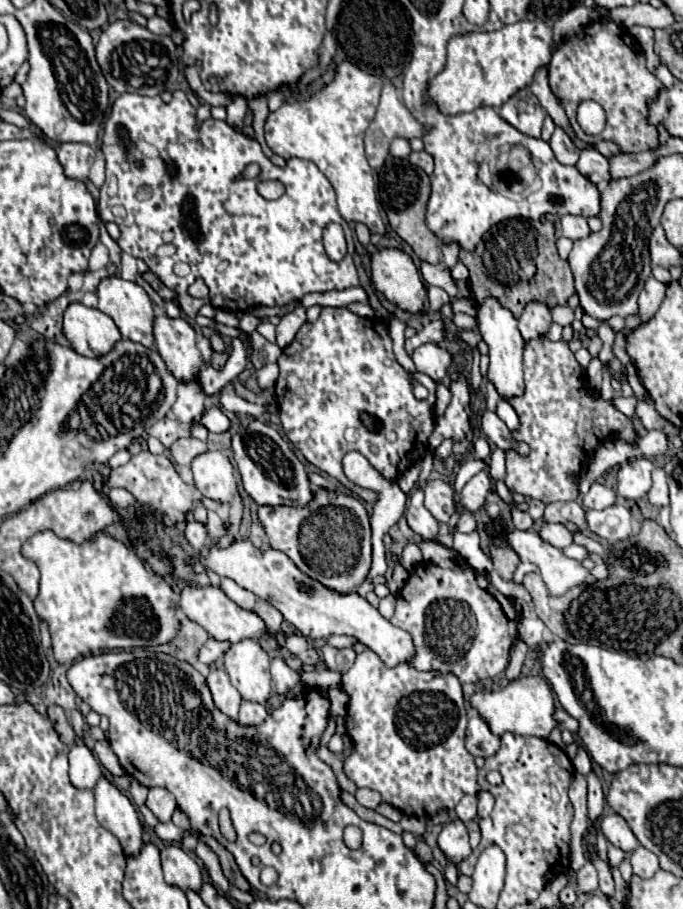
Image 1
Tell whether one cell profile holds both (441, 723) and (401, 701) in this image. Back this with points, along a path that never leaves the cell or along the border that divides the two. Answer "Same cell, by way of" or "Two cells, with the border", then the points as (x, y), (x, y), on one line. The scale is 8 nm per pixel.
Same cell, by way of (421, 718)

